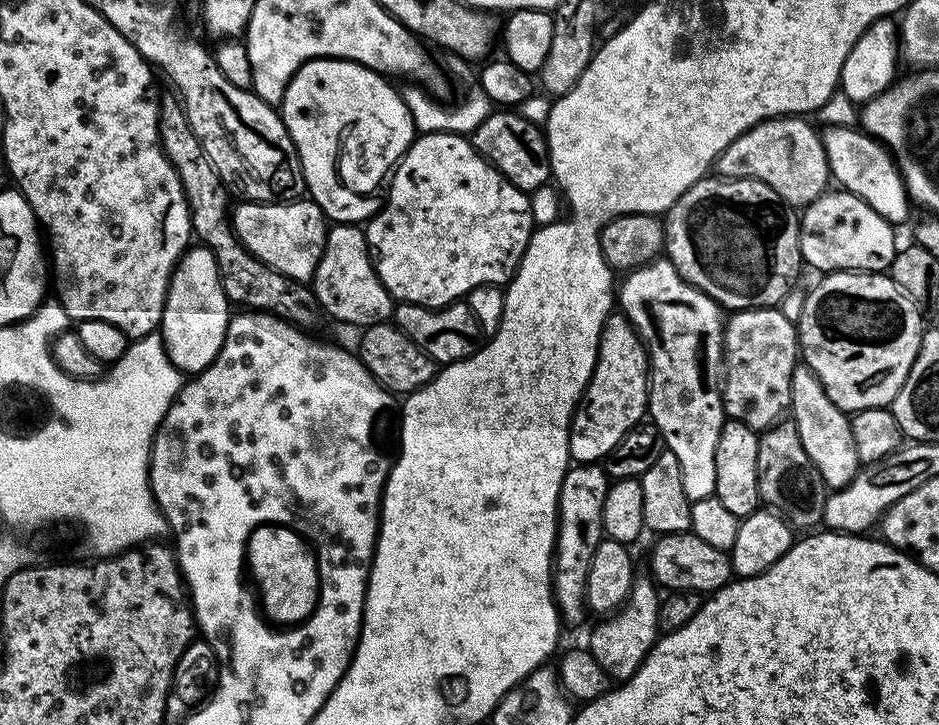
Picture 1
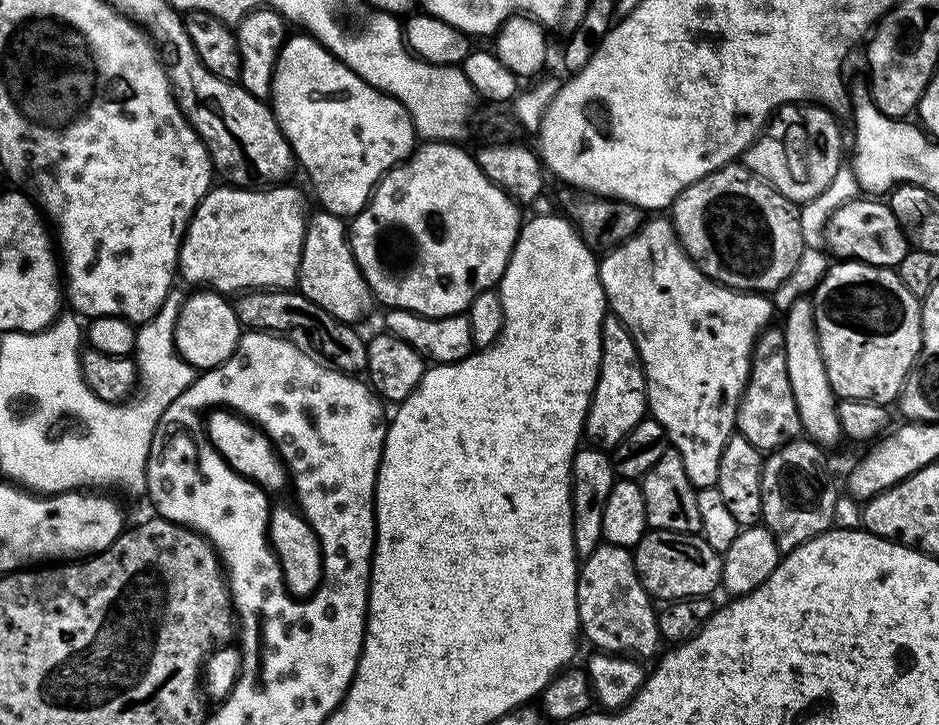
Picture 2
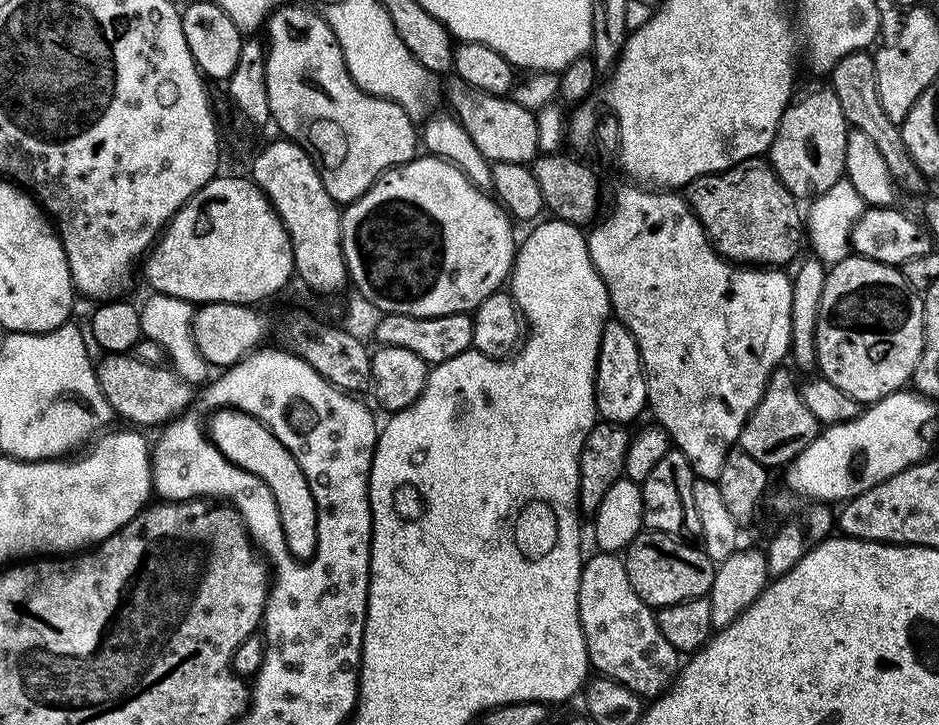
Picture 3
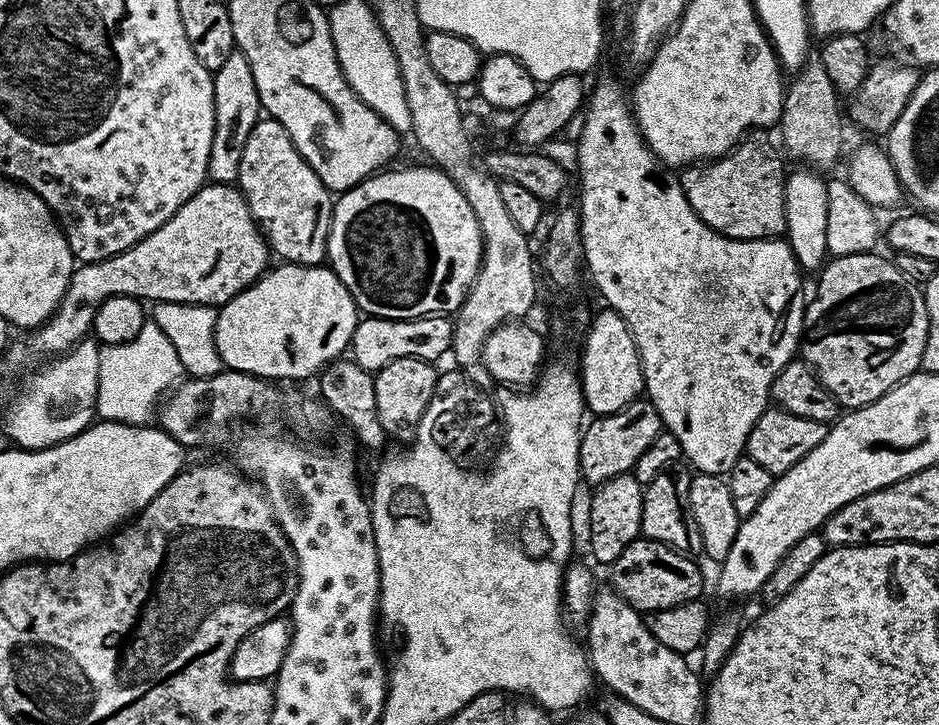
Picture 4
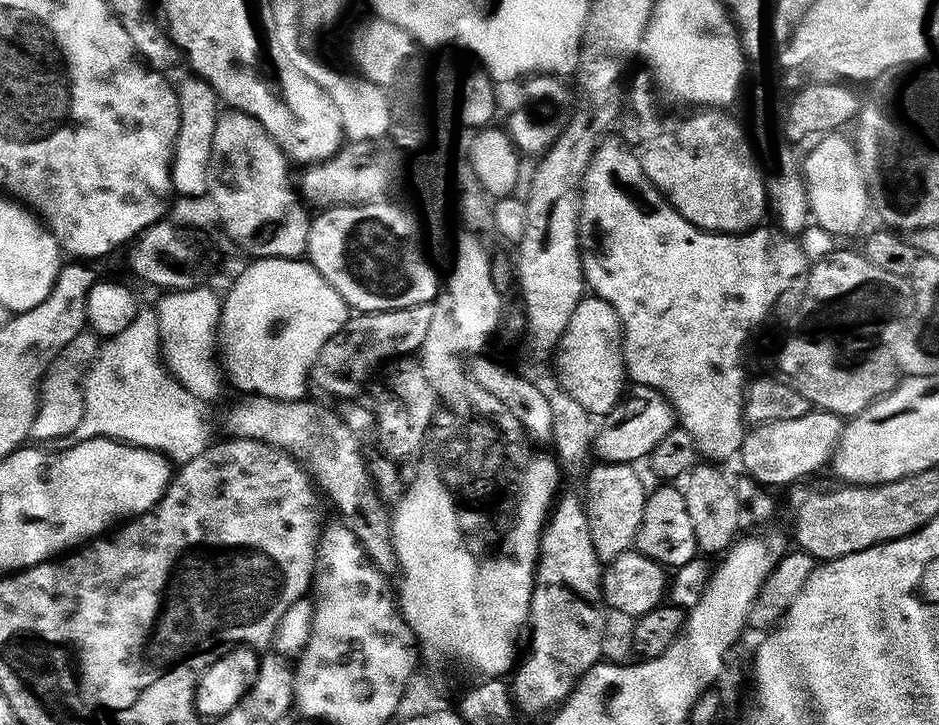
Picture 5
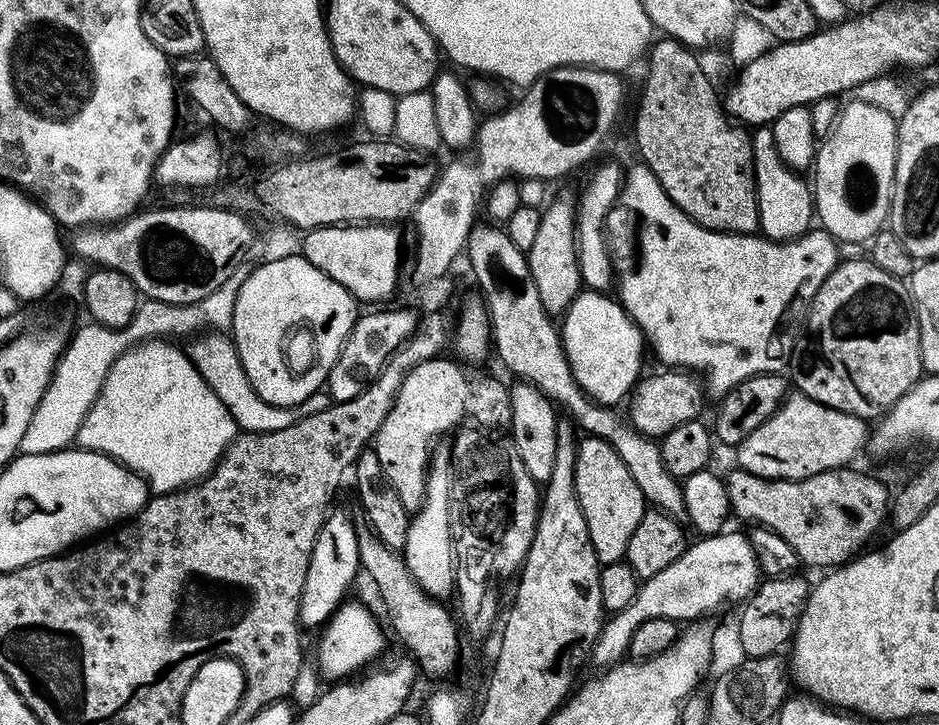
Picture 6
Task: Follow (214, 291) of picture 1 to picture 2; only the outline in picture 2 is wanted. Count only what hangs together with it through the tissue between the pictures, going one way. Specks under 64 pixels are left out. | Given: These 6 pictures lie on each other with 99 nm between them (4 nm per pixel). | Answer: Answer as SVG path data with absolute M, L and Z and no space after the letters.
M196 290L191 294L185 295L184 305L180 307L180 313L178 314L178 322L176 323L176 349L180 351L180 356L186 362L190 362L190 366L197 370L207 370L210 368L217 368L219 364L224 364L230 358L230 354L234 354L234 350L238 346L240 337L242 335L242 325L240 319L236 317L236 310L233 301L229 299L227 295L221 294L215 290Z

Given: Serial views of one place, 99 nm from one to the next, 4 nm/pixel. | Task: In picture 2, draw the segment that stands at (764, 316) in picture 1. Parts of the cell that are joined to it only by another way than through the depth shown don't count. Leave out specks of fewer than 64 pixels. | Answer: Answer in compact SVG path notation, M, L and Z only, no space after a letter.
M769 327L756 341L752 357L752 373L744 388L744 397L736 411L736 432L746 438L761 453L773 452L801 435L800 415L790 388L790 374L786 374L784 333L779 327Z

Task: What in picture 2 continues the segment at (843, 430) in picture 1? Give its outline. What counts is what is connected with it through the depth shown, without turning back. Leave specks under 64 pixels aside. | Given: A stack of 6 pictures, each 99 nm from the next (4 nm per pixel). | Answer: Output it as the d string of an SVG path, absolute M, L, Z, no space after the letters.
M811 299L794 301L784 316L782 331L786 374L790 374L790 388L794 390L794 400L798 406L803 435L821 446L836 444L842 440L836 409L838 397L830 386L830 378L826 374L826 362L822 358L822 350L818 342L815 303Z

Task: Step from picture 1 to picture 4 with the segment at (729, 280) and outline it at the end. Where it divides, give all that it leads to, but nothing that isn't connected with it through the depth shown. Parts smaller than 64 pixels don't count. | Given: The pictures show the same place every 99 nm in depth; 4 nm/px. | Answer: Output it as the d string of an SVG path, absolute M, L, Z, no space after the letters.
M749 135L728 155L693 164L679 173L680 185L694 214L731 240L771 240L785 235L785 157L777 145L776 149L760 136L763 135Z

